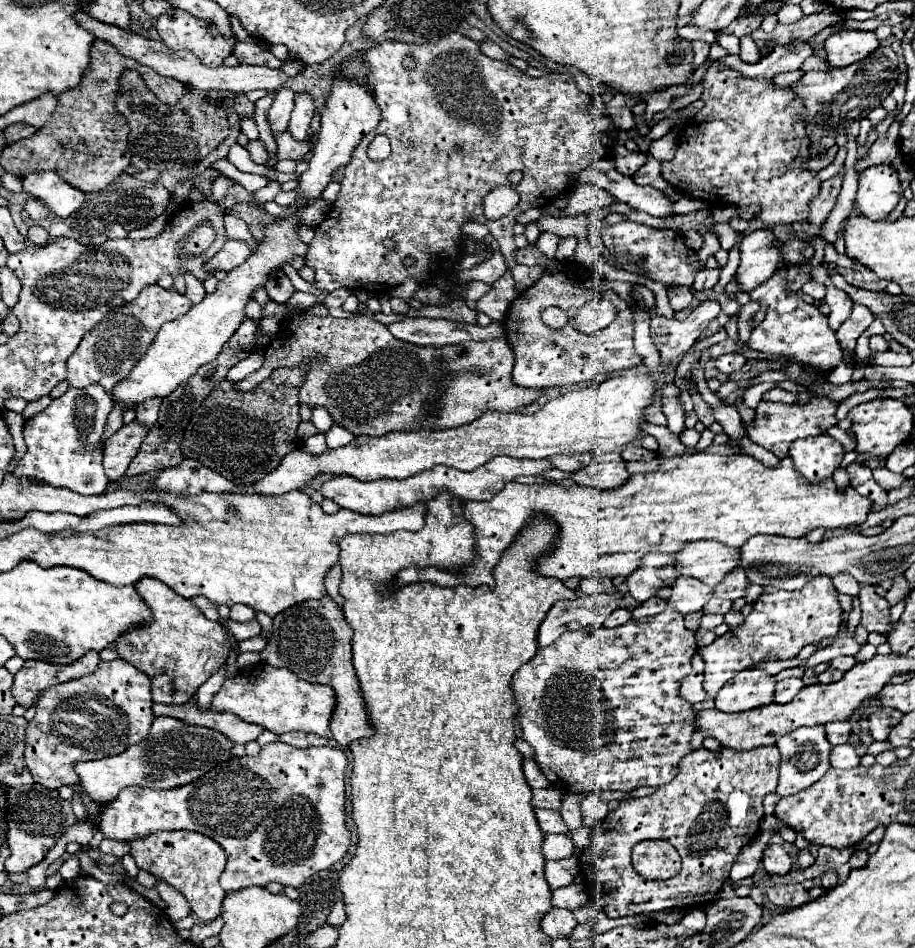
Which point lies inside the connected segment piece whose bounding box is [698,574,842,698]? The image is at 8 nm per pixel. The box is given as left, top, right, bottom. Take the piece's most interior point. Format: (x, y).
(781, 623)

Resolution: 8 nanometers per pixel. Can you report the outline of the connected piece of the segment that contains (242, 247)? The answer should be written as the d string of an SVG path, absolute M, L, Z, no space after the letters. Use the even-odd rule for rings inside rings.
M228 240L222 246L222 250L208 260L208 266L204 266L204 270L208 270L208 276L216 274L218 270L232 270L240 266L248 256L250 256L250 248L244 242Z

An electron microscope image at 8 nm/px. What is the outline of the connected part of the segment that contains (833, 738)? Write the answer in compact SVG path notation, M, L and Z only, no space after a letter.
M844 720L844 722L832 722L832 724L826 724L824 728L826 728L826 738L828 738L828 742L832 746L846 744L848 736L852 732L852 726L850 726L848 720Z

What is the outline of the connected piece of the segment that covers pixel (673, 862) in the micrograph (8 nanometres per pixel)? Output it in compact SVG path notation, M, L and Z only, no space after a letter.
M644 840L632 848L634 870L648 880L668 880L680 872L680 856L664 840Z

